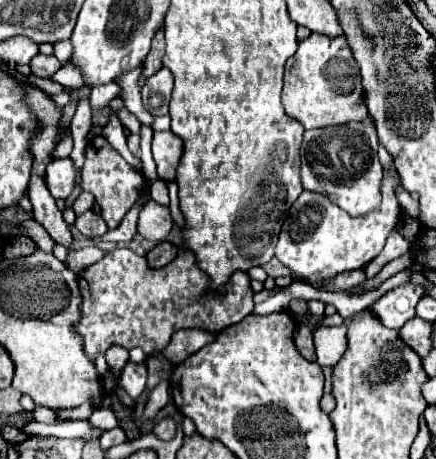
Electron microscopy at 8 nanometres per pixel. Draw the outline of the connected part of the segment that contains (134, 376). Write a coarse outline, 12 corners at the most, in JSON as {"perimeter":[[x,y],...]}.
{"perimeter":[[127,361],[119,385],[137,399],[147,383],[145,363]]}

